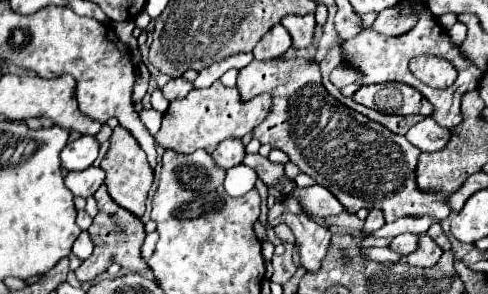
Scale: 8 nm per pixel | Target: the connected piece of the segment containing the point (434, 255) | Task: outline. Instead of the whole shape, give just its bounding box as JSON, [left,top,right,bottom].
[407,234,443,268]

